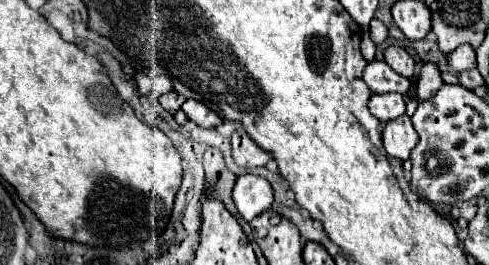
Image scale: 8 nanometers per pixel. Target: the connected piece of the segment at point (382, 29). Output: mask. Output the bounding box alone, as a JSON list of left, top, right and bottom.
[371,19,387,45]

